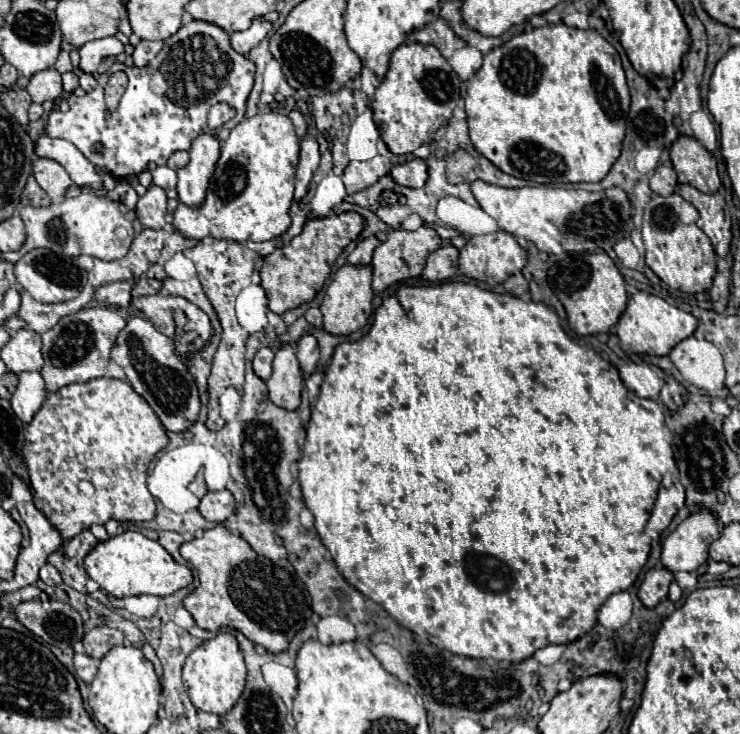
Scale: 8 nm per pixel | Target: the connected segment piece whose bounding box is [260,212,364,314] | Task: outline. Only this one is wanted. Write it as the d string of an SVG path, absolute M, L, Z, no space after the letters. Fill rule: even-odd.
M358 212L330 214L326 218L314 218L304 224L302 234L298 234L290 244L274 250L264 258L260 268L260 286L266 290L268 308L276 314L298 308L304 302L310 302L316 292L324 286L326 276L330 274L332 264L338 254L360 234L364 220Z

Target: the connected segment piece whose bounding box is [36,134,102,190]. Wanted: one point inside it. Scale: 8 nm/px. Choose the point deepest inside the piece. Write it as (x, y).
(82, 173)

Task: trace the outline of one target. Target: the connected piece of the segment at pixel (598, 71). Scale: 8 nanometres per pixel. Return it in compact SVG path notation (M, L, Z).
M548 24L544 28L534 28L528 32L522 32L514 36L512 40L504 42L498 48L492 48L484 56L482 68L466 82L468 86L468 96L466 96L466 114L468 114L468 128L470 128L470 140L474 148L484 154L494 166L504 170L510 176L524 178L530 182L538 184L576 184L576 182L600 182L612 168L612 164L618 160L620 150L622 150L622 140L624 140L624 130L626 130L626 114L630 106L630 92L624 76L624 68L620 62L620 56L616 48L604 40L596 30L578 30L570 28L566 24Z

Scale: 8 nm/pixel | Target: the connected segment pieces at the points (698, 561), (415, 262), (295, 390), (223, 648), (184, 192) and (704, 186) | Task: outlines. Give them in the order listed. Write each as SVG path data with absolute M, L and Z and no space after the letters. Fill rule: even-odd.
M710 510L690 514L662 544L662 564L672 570L694 572L708 558L708 546L720 536L720 520Z
M420 226L418 230L404 230L398 228L394 230L376 250L374 250L374 258L372 258L372 266L374 266L374 278L372 278L372 288L374 292L382 292L384 288L396 284L396 282L404 282L408 278L420 276L424 266L426 266L426 258L432 250L440 248L442 238L438 236L438 232L432 226Z
M282 344L282 348L276 352L274 364L272 364L272 376L268 378L268 396L278 406L284 406L288 410L298 408L300 404L300 392L304 386L304 374L300 368L300 362L294 352L294 344Z
M220 632L212 640L202 642L192 654L188 654L182 670L182 680L196 708L218 716L228 714L246 686L246 666L238 648L238 640L230 632Z
M200 134L190 148L190 162L178 170L178 198L188 206L200 206L206 196L210 176L220 156L220 138Z
M680 136L672 148L670 158L680 184L690 184L704 194L714 194L720 188L716 158L696 142L696 138Z

